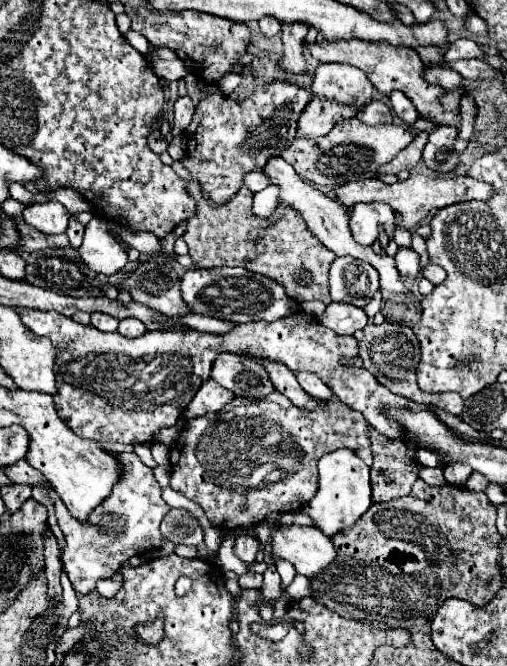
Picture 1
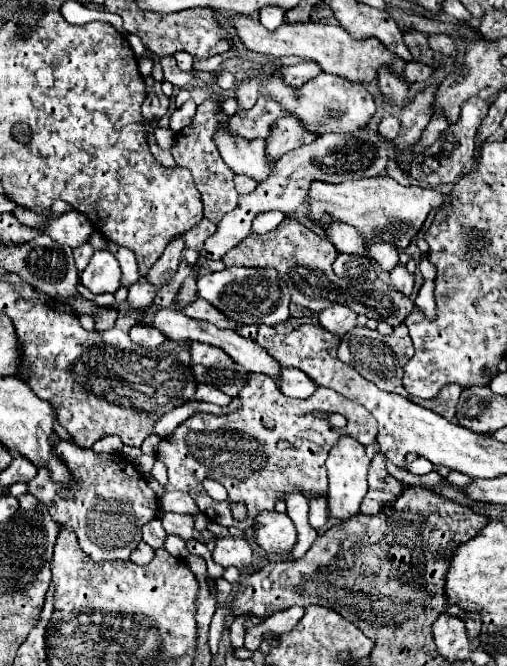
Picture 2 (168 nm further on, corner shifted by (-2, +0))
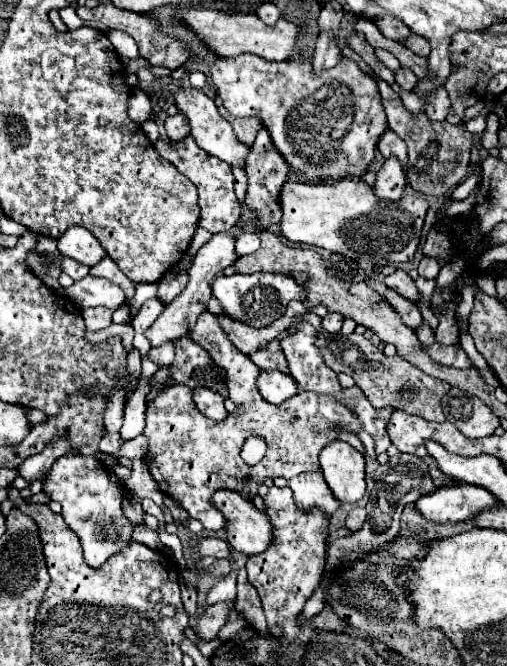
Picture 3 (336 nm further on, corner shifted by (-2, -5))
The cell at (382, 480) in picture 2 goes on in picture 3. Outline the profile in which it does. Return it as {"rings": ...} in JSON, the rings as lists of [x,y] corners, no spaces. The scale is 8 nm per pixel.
{"rings":[[[356,506],[356,508],[350,510],[350,514],[346,518],[346,528],[356,532],[356,530],[360,530],[364,526],[364,522],[366,522],[366,508]]]}

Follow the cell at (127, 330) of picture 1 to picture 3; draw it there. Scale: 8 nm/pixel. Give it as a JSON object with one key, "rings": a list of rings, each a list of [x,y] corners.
{"rings":[[[164,342],[162,346],[152,346],[146,356],[158,366],[172,364],[172,360],[174,360],[174,344],[172,342]]]}

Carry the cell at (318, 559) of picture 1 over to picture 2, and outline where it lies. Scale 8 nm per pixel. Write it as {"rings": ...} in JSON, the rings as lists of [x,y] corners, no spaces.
{"rings":[[[258,513],[252,525],[254,541],[268,555],[290,551],[296,545],[296,527],[286,513]]]}

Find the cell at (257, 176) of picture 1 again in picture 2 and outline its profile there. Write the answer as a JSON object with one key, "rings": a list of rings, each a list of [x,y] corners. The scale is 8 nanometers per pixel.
{"rings":[[[236,175],[234,177],[234,183],[236,183],[236,191],[240,195],[246,195],[246,193],[252,193],[256,189],[256,181],[252,177],[246,177],[246,175]]]}

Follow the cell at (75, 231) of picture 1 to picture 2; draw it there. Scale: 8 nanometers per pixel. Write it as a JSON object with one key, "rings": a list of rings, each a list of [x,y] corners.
{"rings":[[[84,243],[84,245],[80,245],[78,249],[74,249],[74,261],[76,261],[76,269],[84,271],[84,267],[88,265],[88,261],[90,261],[92,253],[94,253],[94,249],[92,249],[92,245],[90,245],[90,243]]]}

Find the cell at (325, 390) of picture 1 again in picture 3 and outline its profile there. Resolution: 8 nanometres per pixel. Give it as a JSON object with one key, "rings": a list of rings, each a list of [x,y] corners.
{"rings":[[[266,370],[260,374],[260,394],[272,404],[282,404],[298,392],[296,380],[280,370]]]}

